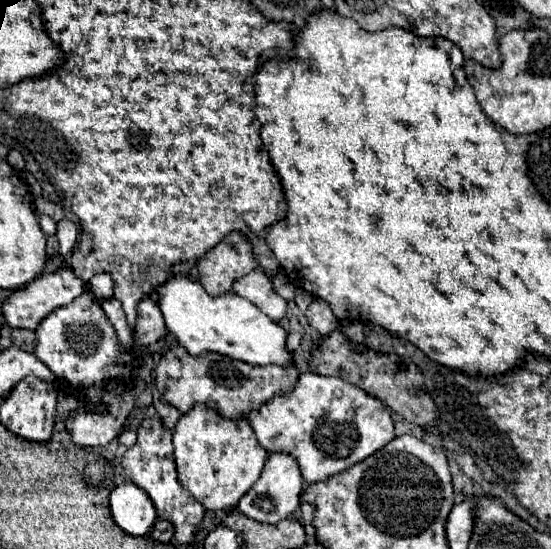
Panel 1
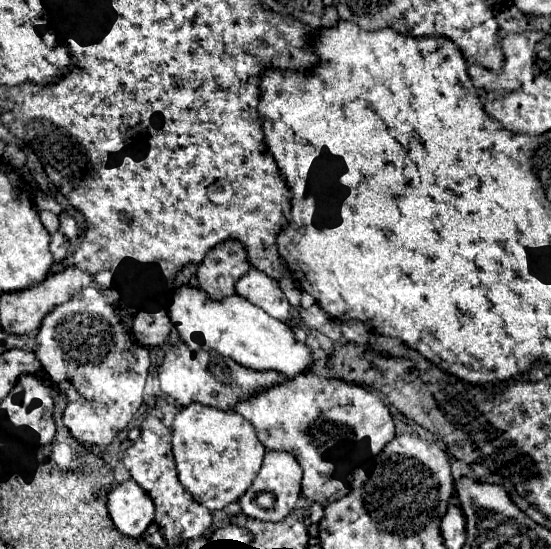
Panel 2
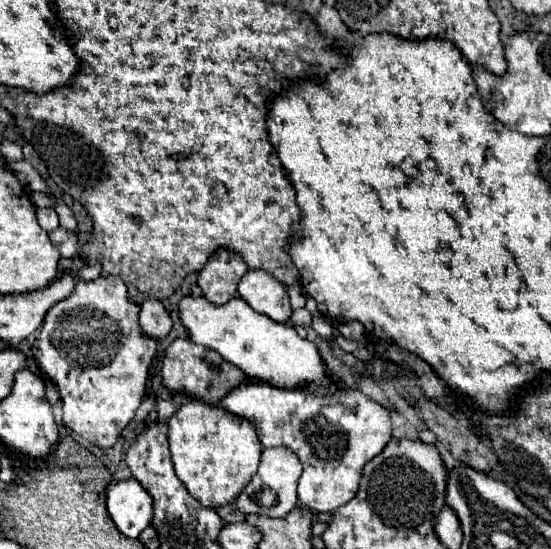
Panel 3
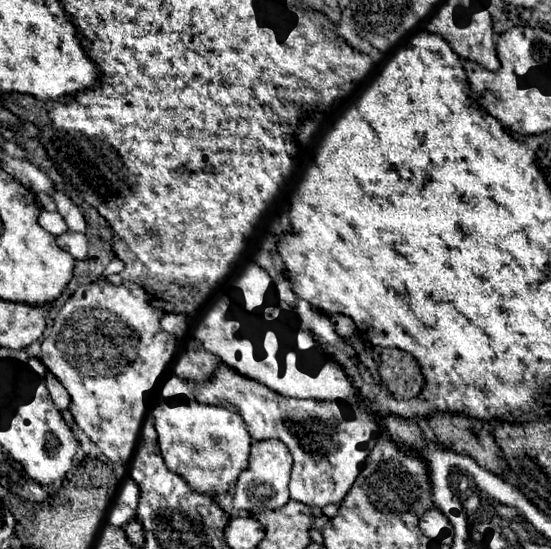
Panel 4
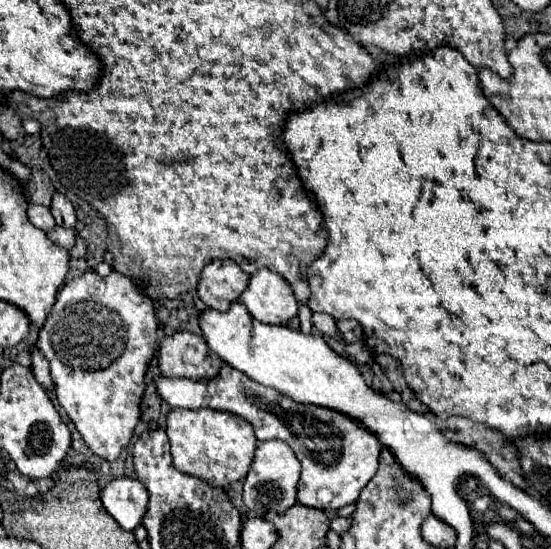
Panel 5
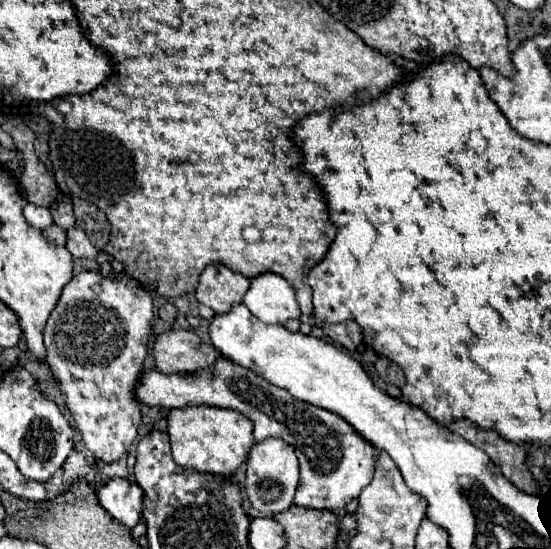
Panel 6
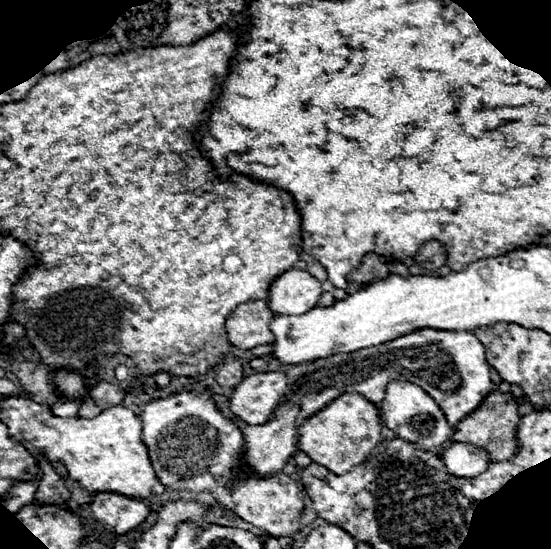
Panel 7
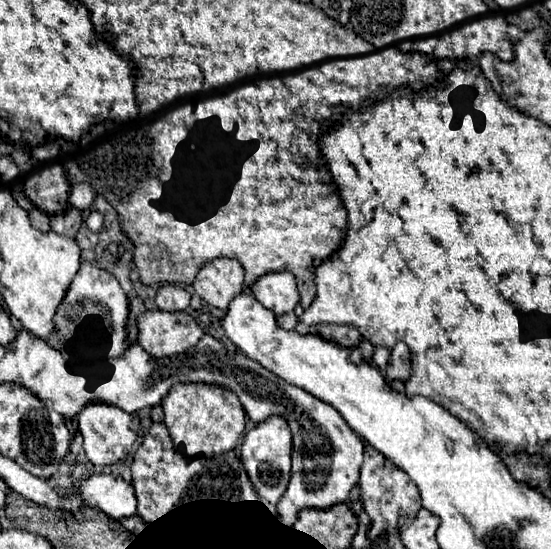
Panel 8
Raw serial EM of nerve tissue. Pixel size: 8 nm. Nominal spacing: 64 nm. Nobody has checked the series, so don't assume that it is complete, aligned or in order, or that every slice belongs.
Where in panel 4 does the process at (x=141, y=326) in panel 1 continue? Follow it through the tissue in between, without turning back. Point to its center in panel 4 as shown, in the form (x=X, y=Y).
(x=173, y=323)

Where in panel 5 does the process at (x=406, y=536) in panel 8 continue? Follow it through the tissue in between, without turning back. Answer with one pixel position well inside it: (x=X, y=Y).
(x=438, y=533)

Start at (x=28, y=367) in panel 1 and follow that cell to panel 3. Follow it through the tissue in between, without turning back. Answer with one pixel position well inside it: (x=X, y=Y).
(x=0, y=372)

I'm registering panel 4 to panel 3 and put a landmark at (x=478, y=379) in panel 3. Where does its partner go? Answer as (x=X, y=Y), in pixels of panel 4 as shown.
(x=470, y=374)

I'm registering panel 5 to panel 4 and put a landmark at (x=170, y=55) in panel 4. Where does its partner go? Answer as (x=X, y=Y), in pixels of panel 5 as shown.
(x=160, y=49)

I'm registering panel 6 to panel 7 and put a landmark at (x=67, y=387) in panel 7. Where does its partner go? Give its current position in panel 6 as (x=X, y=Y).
(x=50, y=203)

